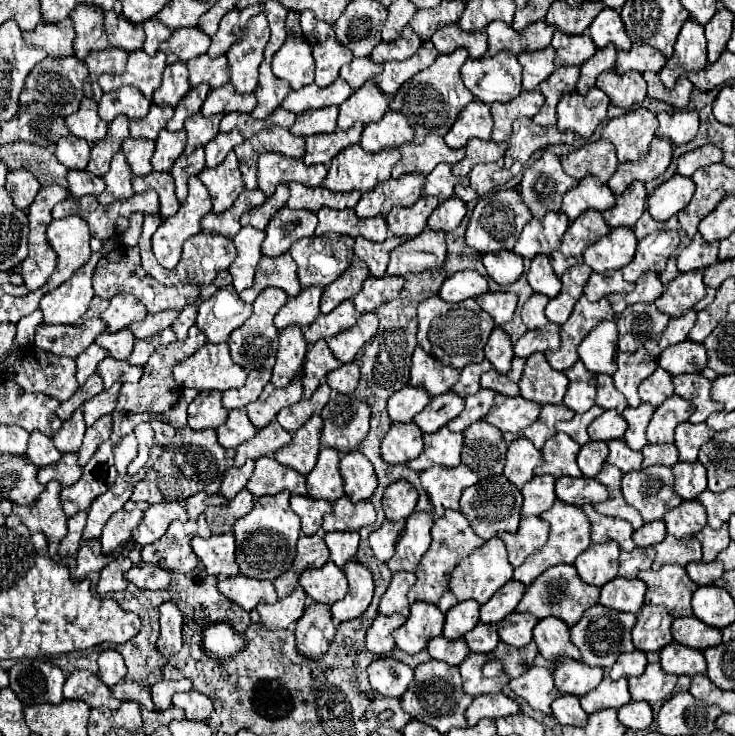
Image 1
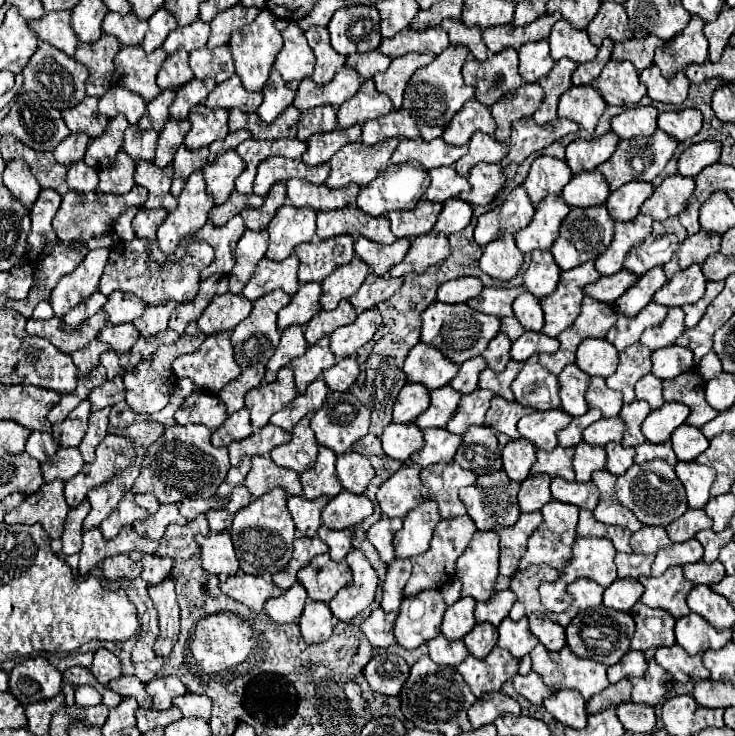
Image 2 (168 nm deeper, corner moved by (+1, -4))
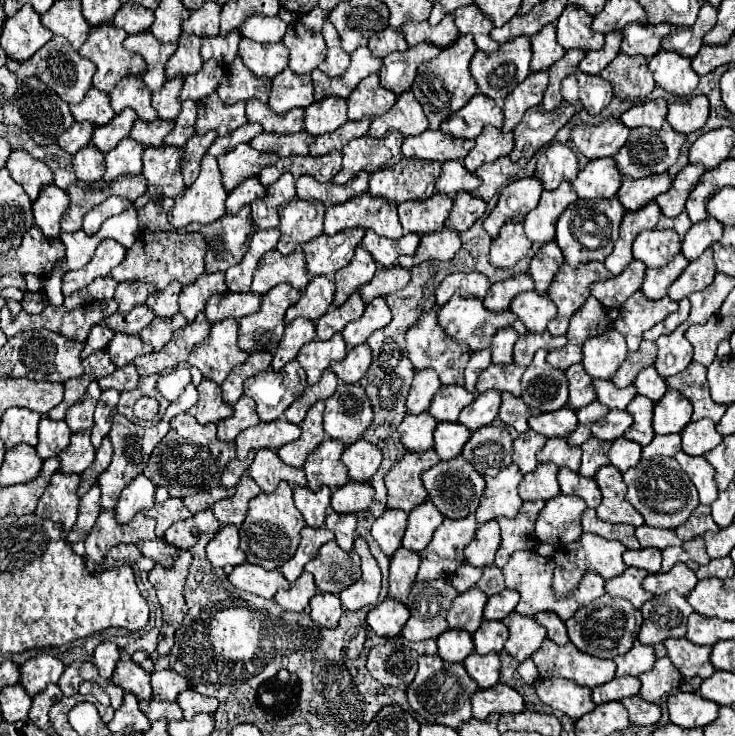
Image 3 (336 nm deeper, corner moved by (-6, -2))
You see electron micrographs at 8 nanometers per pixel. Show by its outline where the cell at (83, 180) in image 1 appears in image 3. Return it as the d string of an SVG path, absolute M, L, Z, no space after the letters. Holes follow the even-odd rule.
M89 143L83 151L73 155L73 169L79 181L97 181L103 177L103 153L95 151L95 145Z

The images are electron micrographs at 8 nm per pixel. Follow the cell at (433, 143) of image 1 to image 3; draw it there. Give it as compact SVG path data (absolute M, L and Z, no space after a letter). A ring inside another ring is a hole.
M423 131L417 137L405 137L403 141L403 155L405 157L417 157L417 159L427 159L427 161L451 161L457 159L461 161L471 149L473 149L473 139L457 139L449 137L443 131Z

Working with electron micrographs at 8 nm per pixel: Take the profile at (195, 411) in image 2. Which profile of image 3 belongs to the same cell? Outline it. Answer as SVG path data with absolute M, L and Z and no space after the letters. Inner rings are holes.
M203 379L197 385L199 401L187 411L191 413L199 423L217 423L221 419L231 417L233 407L221 399L221 389L217 383L211 383L209 379Z

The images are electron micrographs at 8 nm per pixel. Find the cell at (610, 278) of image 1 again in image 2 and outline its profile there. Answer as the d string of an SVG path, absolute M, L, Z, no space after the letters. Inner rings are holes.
M622 269L610 277L600 277L592 285L588 285L584 291L586 291L586 295L590 295L596 301L604 301L604 303L612 305L636 281L638 281L638 277L634 277L634 273L628 273L626 269Z

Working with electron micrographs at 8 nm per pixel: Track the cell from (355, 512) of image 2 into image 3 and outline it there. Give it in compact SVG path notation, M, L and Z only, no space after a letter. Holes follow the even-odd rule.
M349 481L343 487L335 489L331 495L331 509L335 513L359 513L367 511L373 501L373 487L369 483Z

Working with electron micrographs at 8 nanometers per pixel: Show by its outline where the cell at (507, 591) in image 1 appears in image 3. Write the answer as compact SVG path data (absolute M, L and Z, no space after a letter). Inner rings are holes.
M503 589L501 593L497 593L497 595L487 599L483 615L485 615L485 619L501 621L503 617L507 617L509 613L515 611L517 603L519 603L519 593L511 591L511 589Z

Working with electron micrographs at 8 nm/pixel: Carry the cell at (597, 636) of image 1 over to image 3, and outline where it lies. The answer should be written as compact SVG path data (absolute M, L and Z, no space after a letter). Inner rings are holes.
M607 593L603 597L591 601L589 605L581 607L569 621L565 621L571 643L579 651L593 655L593 657L601 657L601 659L613 659L617 655L623 655L625 651L629 651L633 641L637 639L641 623L643 623L643 619L641 619L639 609L635 609L627 599L615 599Z

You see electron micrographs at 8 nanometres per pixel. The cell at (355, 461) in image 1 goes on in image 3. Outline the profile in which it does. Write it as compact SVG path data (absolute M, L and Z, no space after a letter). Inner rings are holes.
M359 439L355 445L349 445L341 457L341 461L349 469L349 477L353 481L363 481L363 483L375 475L375 471L381 465L381 459L383 459L381 449L365 439Z

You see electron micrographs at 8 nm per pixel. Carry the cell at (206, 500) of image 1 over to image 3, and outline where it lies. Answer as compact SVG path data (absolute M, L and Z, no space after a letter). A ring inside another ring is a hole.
M215 487L215 489L211 489L209 493L197 493L195 495L191 495L191 497L183 499L183 503L189 507L189 511L191 511L191 513L199 513L199 511L209 509L217 499L227 497L227 495L229 495L229 493L227 493L223 487Z

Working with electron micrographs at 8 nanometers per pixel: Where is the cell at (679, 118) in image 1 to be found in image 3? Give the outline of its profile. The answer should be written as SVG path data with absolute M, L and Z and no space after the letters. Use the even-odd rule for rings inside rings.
M695 95L687 103L675 101L669 105L667 123L679 133L693 133L703 129L709 117L709 99L705 95Z

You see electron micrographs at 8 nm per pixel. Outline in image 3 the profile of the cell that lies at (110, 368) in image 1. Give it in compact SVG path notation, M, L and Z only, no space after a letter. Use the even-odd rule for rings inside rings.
M115 333L115 337L109 343L109 353L111 353L111 359L117 367L125 367L135 357L145 355L149 351L151 351L149 345L143 343L143 339L139 335L119 335L119 333Z

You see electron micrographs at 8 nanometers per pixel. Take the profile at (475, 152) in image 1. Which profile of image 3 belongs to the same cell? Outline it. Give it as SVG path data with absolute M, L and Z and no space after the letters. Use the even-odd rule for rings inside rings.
M487 125L487 127L483 127L481 135L475 139L475 147L463 159L463 165L469 171L475 171L483 163L495 161L497 157L509 155L511 151L513 151L513 135L503 133L501 129L495 129L491 125Z

